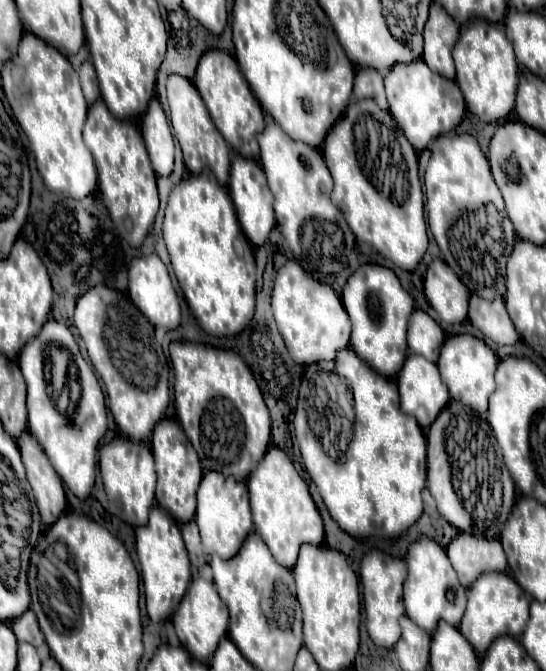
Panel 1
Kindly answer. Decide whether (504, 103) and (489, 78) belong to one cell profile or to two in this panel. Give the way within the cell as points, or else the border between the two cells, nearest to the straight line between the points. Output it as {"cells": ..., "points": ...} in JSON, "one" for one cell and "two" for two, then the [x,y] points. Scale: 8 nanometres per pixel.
{"cells":"one","points":[[500,87]]}

